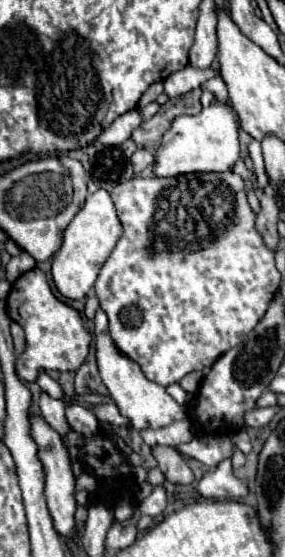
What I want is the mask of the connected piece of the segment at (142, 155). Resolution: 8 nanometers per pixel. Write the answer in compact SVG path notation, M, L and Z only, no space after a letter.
M140 148L140 150L134 152L134 156L132 156L132 166L134 166L134 172L136 172L136 174L142 172L142 170L146 170L146 168L152 166L152 164L154 164L154 154L152 154L152 152L148 152L146 148Z

